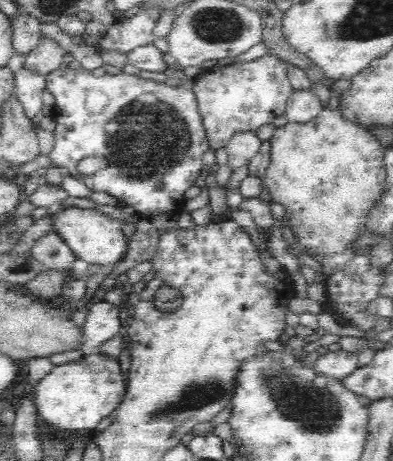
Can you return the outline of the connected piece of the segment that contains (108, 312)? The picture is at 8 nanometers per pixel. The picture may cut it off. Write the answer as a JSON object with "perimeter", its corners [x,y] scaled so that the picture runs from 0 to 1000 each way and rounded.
{"perimeter":[[[267,651],[239,657],[221,675],[214,707],[216,733],[198,759],[249,755],[272,738],[280,740],[285,731],[300,727],[310,709],[305,681],[303,662],[285,662]]]}

